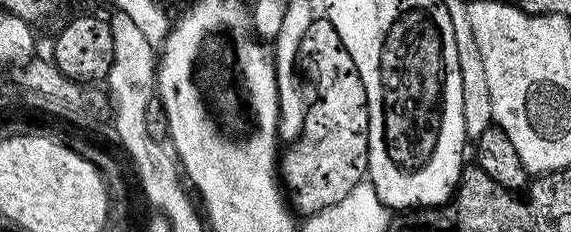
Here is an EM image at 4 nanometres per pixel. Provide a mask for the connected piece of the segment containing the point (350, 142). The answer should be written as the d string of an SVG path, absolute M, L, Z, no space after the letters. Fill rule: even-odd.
M314 17L303 38L303 50L317 57L317 86L321 91L305 111L301 135L286 149L286 154L284 151L280 155L279 178L288 191L292 209L308 216L339 204L368 175L369 109L359 68L355 68L355 60L351 60L329 19Z

